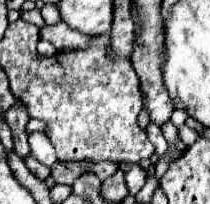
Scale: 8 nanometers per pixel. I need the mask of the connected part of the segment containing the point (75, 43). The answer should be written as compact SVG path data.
M64 21L40 29L40 37L46 39L46 41L50 41L52 45L56 45L58 51L66 51L66 49L88 49L88 45L94 39L92 35L84 35L80 31L70 29Z

